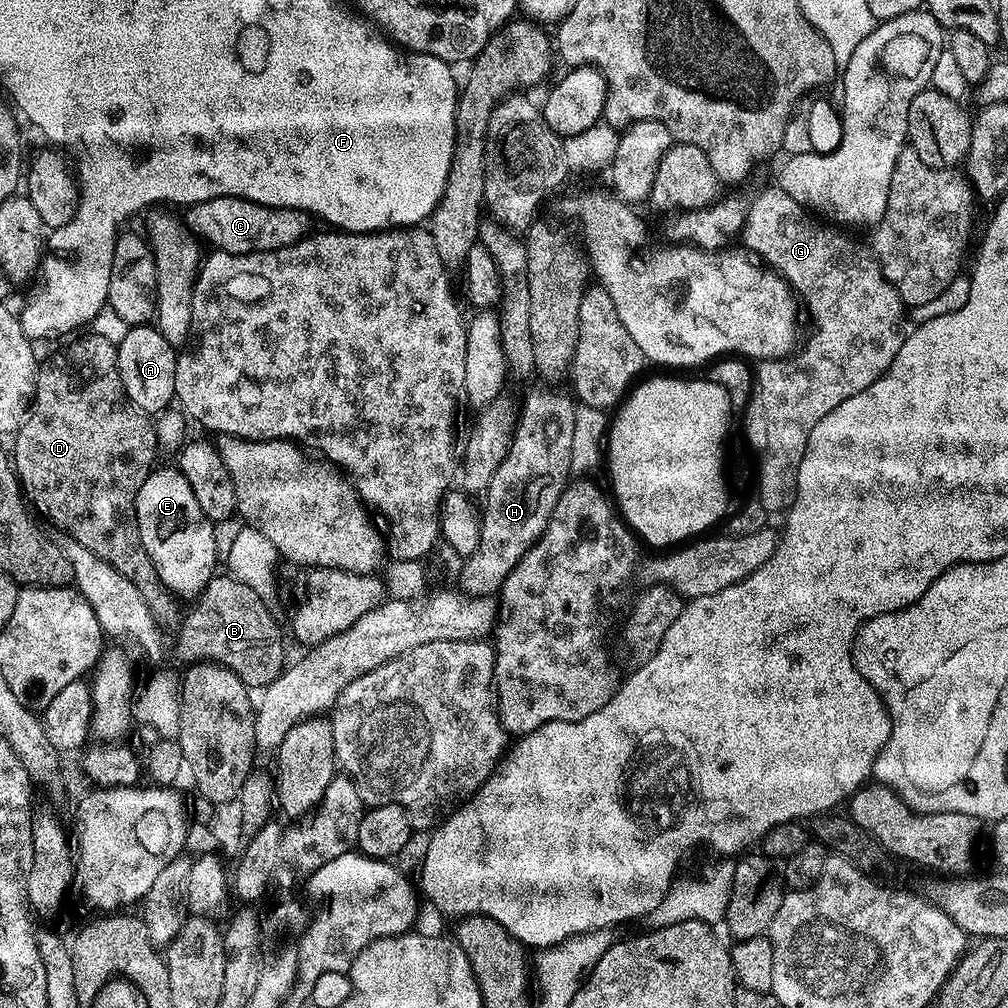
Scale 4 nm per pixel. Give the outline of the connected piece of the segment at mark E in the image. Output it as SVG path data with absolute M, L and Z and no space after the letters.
M157 467L142 482L142 490L136 492L136 521L142 546L146 546L146 554L169 592L180 598L199 597L217 571L218 545L213 521L202 514L202 506L198 506L198 498L194 498L194 490L179 467Z

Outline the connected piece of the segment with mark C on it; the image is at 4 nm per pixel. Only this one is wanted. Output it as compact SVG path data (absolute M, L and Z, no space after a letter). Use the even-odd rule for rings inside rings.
M223 196L191 205L187 209L186 223L203 241L209 240L213 249L221 252L254 254L269 252L296 244L309 235L313 217L297 208L271 208L240 196Z

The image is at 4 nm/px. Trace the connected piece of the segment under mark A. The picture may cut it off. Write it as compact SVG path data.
M138 324L129 327L126 338L116 345L118 374L122 378L125 394L149 414L159 414L173 403L176 395L174 370L177 349L166 340L156 326Z

